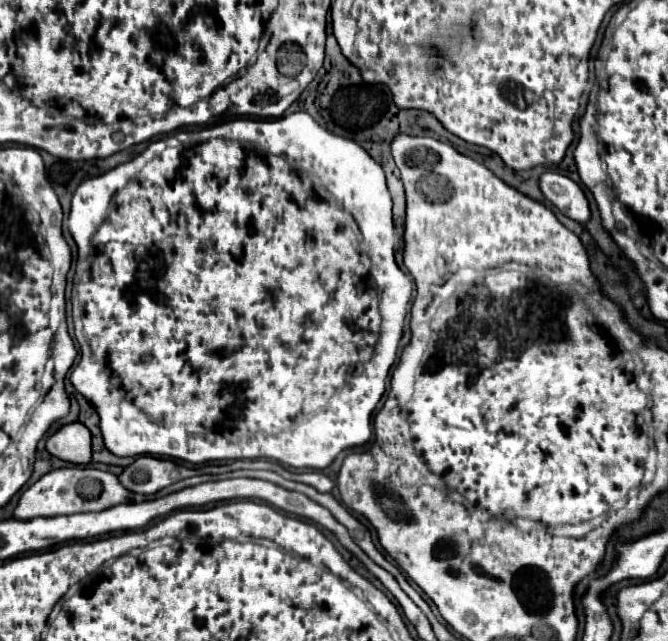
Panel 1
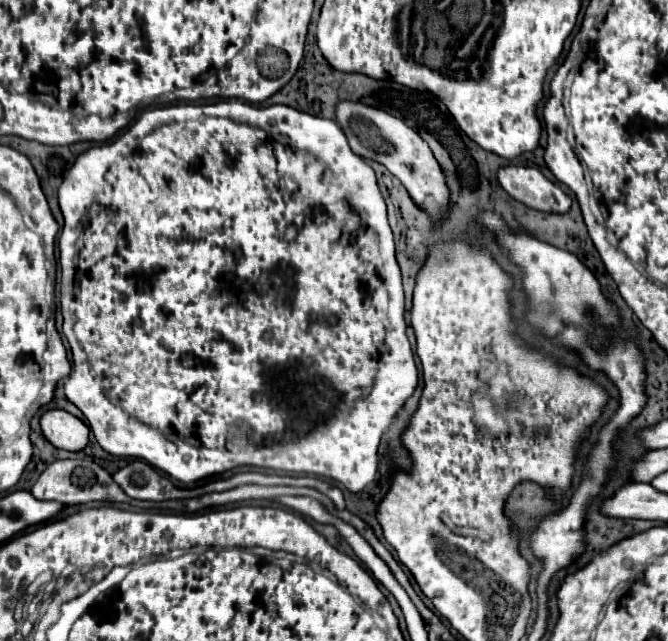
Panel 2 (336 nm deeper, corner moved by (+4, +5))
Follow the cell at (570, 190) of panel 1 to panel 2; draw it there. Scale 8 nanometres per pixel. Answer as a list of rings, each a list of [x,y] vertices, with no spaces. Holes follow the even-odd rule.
[[[504,166],[498,168],[500,186],[518,202],[542,212],[566,212],[572,200],[560,186],[550,182],[540,170],[528,166]]]

